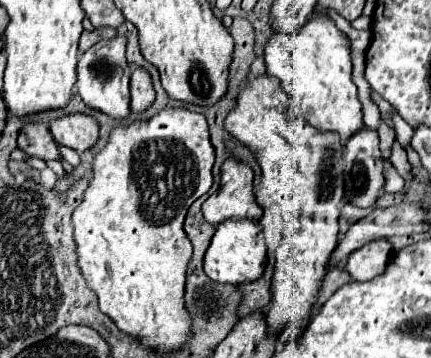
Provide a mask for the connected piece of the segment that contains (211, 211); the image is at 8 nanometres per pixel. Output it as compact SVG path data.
M229 158L221 166L221 186L203 204L203 216L209 224L217 226L225 220L259 220L261 208L253 194L253 170Z

